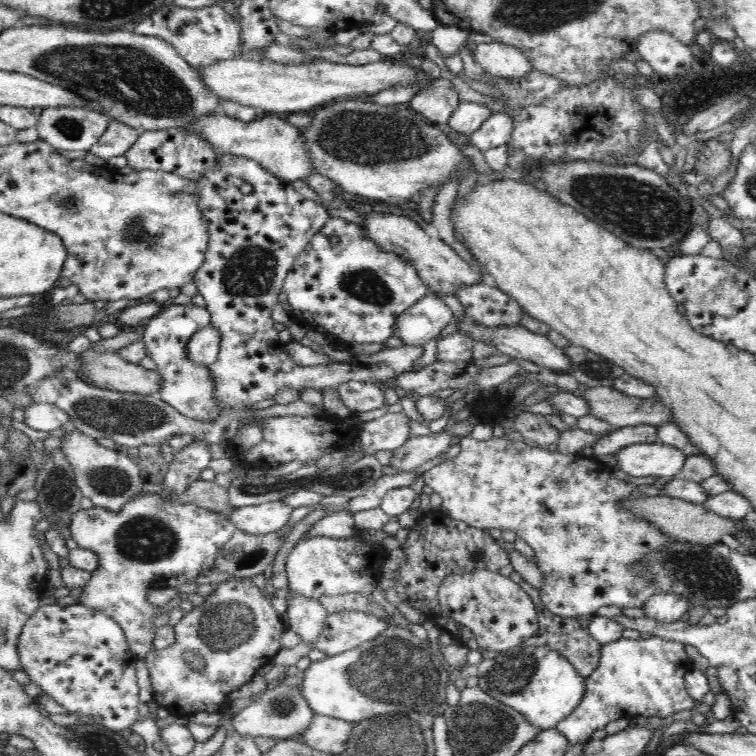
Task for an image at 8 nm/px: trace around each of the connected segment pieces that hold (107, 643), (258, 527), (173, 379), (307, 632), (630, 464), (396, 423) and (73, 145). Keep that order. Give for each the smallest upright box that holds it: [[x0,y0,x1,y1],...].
[[17,602,140,733],[229,499,294,534],[141,301,228,422],[287,594,327,644],[613,441,688,478],[358,411,410,455],[37,107,110,151]]

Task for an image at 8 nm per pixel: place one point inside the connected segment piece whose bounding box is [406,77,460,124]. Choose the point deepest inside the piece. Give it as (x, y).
(436, 104)

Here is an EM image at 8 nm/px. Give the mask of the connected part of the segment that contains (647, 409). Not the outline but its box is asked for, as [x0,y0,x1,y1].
[579,387,674,428]

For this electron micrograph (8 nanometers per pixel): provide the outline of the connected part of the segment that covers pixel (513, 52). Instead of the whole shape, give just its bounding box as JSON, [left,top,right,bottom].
[472,41,533,78]

